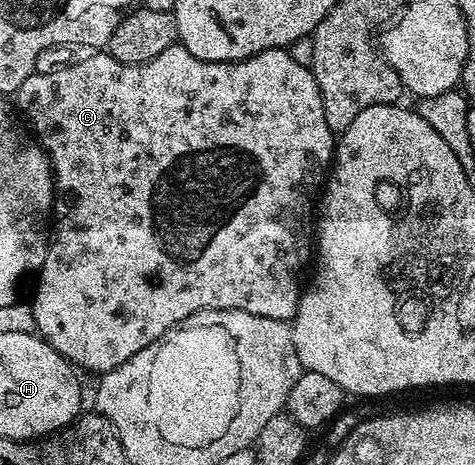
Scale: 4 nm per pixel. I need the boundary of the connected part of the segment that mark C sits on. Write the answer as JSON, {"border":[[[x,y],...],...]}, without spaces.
{"border":[[[176,43],[165,51],[161,51],[161,55],[157,55],[157,59],[149,59],[149,63],[141,63],[140,65],[121,63],[117,59],[113,59],[111,54],[106,51],[91,51],[88,53],[91,53],[88,57],[83,57],[80,61],[73,62],[72,65],[63,65],[60,69],[51,69],[48,73],[42,73],[42,71],[31,73],[29,79],[25,79],[25,83],[21,83],[17,94],[20,109],[18,109],[18,112],[20,114],[23,112],[27,116],[28,123],[35,128],[36,134],[34,133],[34,136],[41,139],[43,148],[47,150],[47,158],[51,160],[51,171],[55,175],[53,236],[50,238],[47,247],[45,263],[37,271],[39,282],[35,285],[35,298],[30,298],[29,301],[31,319],[38,336],[42,337],[44,341],[48,341],[65,360],[70,361],[72,365],[80,370],[88,369],[91,373],[102,375],[113,371],[117,367],[121,367],[121,363],[133,359],[133,355],[137,355],[137,351],[149,347],[149,343],[161,339],[161,335],[165,335],[170,329],[176,328],[185,319],[192,317],[193,314],[200,313],[206,309],[249,311],[249,315],[290,322],[294,318],[299,306],[299,295],[301,292],[299,272],[306,265],[308,268],[309,262],[313,257],[313,214],[317,209],[317,198],[324,188],[325,178],[328,176],[333,164],[337,148],[336,134],[332,133],[329,123],[325,123],[325,107],[321,103],[321,91],[317,87],[317,79],[311,73],[310,68],[297,63],[297,59],[293,59],[287,49],[261,51],[249,59],[241,59],[240,61],[206,61],[205,59],[197,59],[197,55],[193,55],[186,47]]]}

